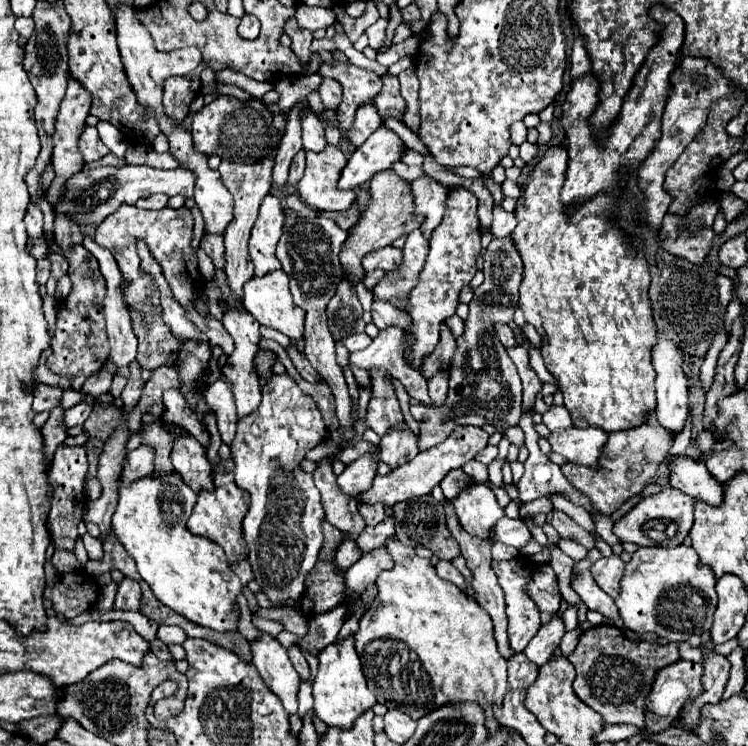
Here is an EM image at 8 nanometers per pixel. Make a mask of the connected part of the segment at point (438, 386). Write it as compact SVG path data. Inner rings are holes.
M433 375L433 379L427 379L429 397L435 403L435 407L439 407L447 397L447 381L449 381L449 375Z

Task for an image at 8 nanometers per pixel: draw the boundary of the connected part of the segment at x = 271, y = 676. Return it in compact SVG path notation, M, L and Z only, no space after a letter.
M261 633L261 637L251 643L251 651L253 665L257 667L263 683L267 683L269 691L281 699L289 713L295 713L301 679L287 657L287 649L275 637Z

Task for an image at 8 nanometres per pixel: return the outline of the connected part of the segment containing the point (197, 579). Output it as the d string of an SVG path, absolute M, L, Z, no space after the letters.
M169 475L161 479L143 477L119 491L119 503L113 515L113 531L117 539L125 545L129 555L135 559L137 571L143 577L143 581L151 587L155 597L165 607L173 609L175 613L183 615L195 625L209 627L213 631L223 631L223 633L237 631L239 609L235 609L235 603L237 603L237 595L243 591L243 583L231 571L229 561L217 543L187 531L185 523L193 511L195 501L197 495L193 495L193 491L183 483L179 475Z

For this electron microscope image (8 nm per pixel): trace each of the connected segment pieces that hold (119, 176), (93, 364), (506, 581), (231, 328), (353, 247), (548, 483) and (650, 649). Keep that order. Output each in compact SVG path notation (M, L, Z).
M123 165L123 167L99 167L99 169L83 169L67 181L67 193L63 201L57 205L57 213L67 213L69 219L77 221L81 227L101 223L107 215L115 213L123 203L135 205L137 199L153 193L165 193L167 197L183 195L185 199L193 197L195 177L193 171L185 167L177 167L173 171L161 171L147 165Z
M47 241L49 253L59 253L69 261L69 279L73 281L71 293L59 301L57 313L57 329L51 341L51 355L47 357L47 367L61 377L71 379L71 387L75 391L81 389L85 379L89 379L95 371L99 371L109 357L109 341L105 333L103 319L103 297L105 297L105 279L99 271L97 259L83 245L71 247L69 251L61 251L55 241Z
M517 555L509 561L493 561L491 563L497 579L499 579L499 585L501 589L505 591L505 599L507 599L507 617L509 617L509 643L513 647L513 651L521 653L523 647L537 635L539 627L541 627L541 621L539 621L539 609L537 605L533 603L533 599L527 595L527 583L535 571L535 563L523 555Z
M225 303L223 309L223 327L229 331L229 335L235 341L235 351L229 355L225 367L221 369L223 375L231 381L231 391L235 395L235 405L237 405L237 413L239 417L249 415L251 411L257 409L257 405L261 403L261 387L257 381L257 371L255 371L255 355L259 351L259 341L261 341L261 333L259 333L259 323L245 311L235 309L233 305Z
M381 171L371 179L369 189L371 189L371 203L361 215L361 219L357 221L357 225L353 227L353 231L349 233L341 249L341 265L345 267L345 277L351 279L353 285L359 283L365 275L361 269L361 261L367 253L387 247L397 237L407 235L413 229L421 227L421 219L413 215L413 195L411 195L411 185L407 181L399 179L393 171Z
M529 429L523 433L525 433L525 447L529 449L529 459L525 461L525 473L517 483L519 501L527 503L549 493L563 493L571 503L589 509L591 507L589 499L581 491L573 489L571 483L561 473L559 465L551 463L547 455L543 455L541 449L537 447L537 439L539 439L537 431Z
M591 627L583 631L577 649L569 655L577 677L573 681L575 695L597 711L605 723L629 723L645 727L645 699L651 691L655 673L679 659L679 643L655 645L655 643L633 643L623 637L617 627Z

